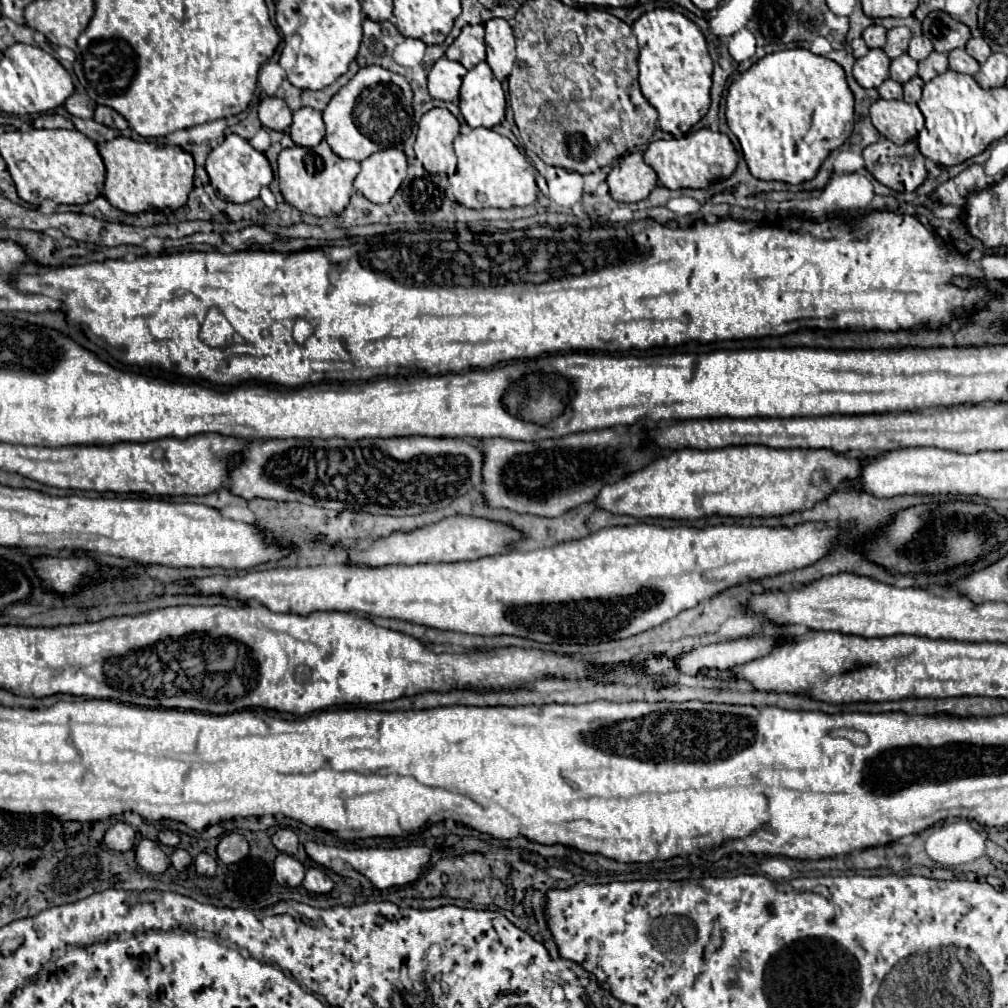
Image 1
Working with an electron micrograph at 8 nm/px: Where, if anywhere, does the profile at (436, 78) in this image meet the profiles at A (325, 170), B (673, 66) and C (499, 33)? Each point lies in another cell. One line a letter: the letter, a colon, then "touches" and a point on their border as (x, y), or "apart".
A: apart
B: apart
C: apart

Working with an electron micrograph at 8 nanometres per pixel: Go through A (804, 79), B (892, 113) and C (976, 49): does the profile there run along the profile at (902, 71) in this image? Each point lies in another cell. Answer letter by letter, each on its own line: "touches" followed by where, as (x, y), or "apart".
A: apart
B: apart
C: apart

